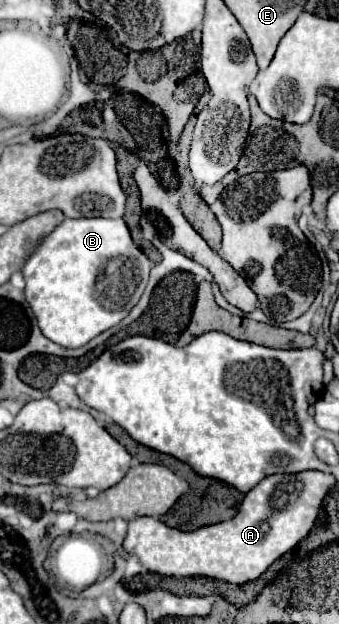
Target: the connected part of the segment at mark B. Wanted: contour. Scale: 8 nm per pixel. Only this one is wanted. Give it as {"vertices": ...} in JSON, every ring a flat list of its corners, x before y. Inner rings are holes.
{"vertices":[[65,219,27,259,23,267,25,297,37,317,41,333,61,347,75,349,115,327,129,315,147,285,151,267,153,263,135,247,123,219]]}

